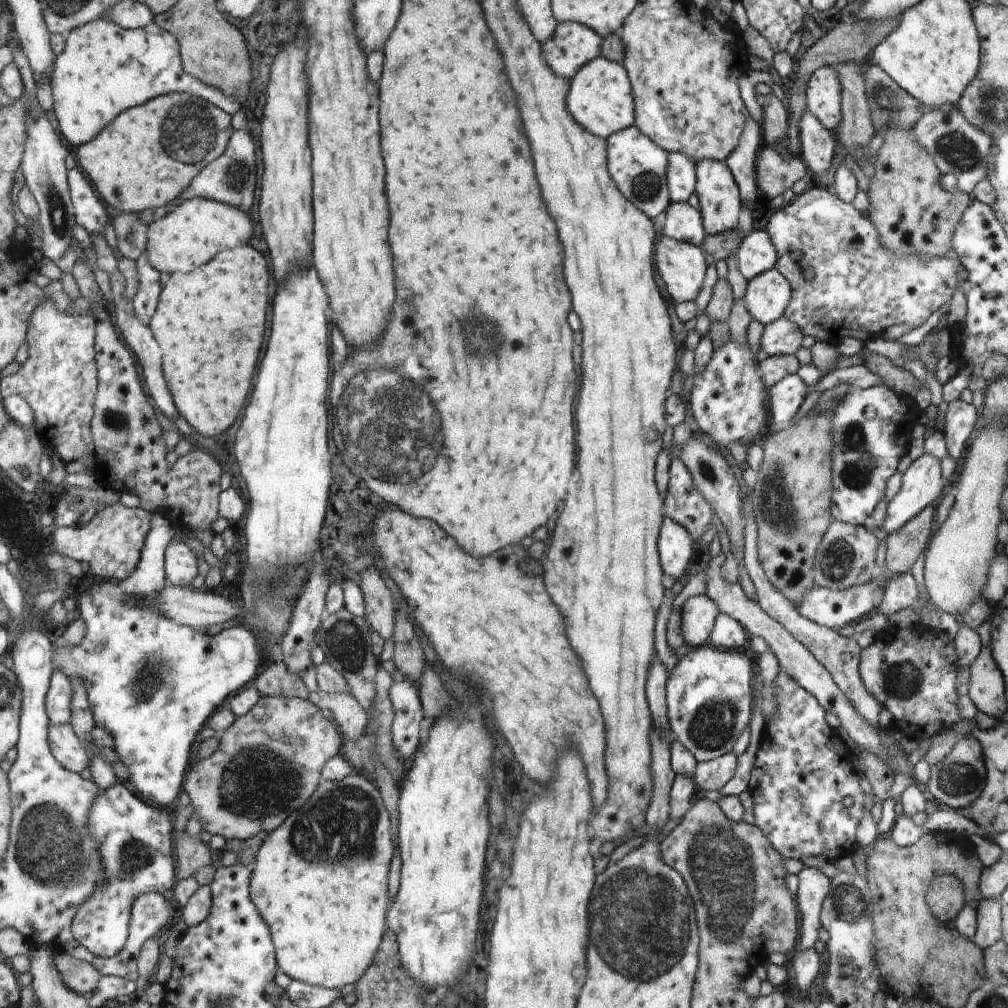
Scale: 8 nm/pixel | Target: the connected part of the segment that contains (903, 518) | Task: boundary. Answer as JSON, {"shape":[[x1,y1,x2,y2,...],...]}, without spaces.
{"shape":[[926,452,914,460,903,474,902,487,888,502,881,528,888,535,902,529,916,514,922,513,928,504,934,504,942,492,940,460]]}

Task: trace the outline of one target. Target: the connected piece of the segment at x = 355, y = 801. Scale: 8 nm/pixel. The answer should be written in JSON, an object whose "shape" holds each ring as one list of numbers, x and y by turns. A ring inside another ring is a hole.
{"shape":[[351,773,338,782,322,781,319,788,312,794,310,800,295,810,283,824,267,833,260,850,257,852,255,867,252,872,251,897,259,909,260,916,271,930,272,942,275,943,276,964,278,971,284,972,291,980,299,980,309,985,321,986,330,990,339,990,359,982,364,972,368,970,379,952,379,946,383,942,383,934,386,933,384,918,387,918,388,910,388,872,390,872,390,860,394,856,394,844,390,838,390,816,384,806,381,792,376,784,360,775]]}

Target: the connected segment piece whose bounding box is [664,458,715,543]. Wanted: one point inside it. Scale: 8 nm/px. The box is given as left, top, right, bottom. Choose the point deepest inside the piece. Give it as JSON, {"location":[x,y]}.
{"location":[683,502]}

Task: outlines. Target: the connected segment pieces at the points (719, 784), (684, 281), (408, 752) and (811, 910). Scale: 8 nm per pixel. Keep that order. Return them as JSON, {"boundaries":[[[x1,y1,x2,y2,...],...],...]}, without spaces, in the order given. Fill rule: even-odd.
{"boundaries":[[[733,752,726,753,711,761,698,762,693,780,698,791,702,793,710,792,710,788,719,792,730,782,736,768,738,768,736,755]],[[663,233,656,244,656,266,675,303,696,300,709,267,699,246]],[[404,678,394,682,388,690,390,704,394,708,394,720,390,728,392,742,398,756,405,763,410,763,414,752,418,750,422,737,422,722,426,719,422,699,417,685]],[[808,866,802,868,797,876,796,898,799,898,800,914,803,915,803,934,796,950,800,952,815,947,814,943,819,939,823,902,831,892,831,880,820,870]]]}

